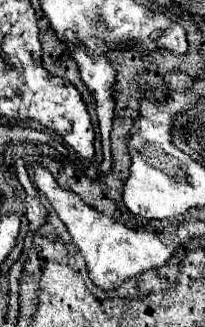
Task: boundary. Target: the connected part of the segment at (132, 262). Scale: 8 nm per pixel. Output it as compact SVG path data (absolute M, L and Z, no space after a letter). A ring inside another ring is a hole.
M35 167L35 185L49 199L59 219L65 223L73 243L79 247L87 263L91 281L99 289L103 291L117 289L121 283L125 283L131 277L137 277L149 269L167 265L169 259L173 257L173 255L167 255L167 241L151 241L149 231L137 231L137 229L125 227L123 223L113 221L109 215L99 213L97 209L91 209L79 199L79 195L61 189L45 167Z

